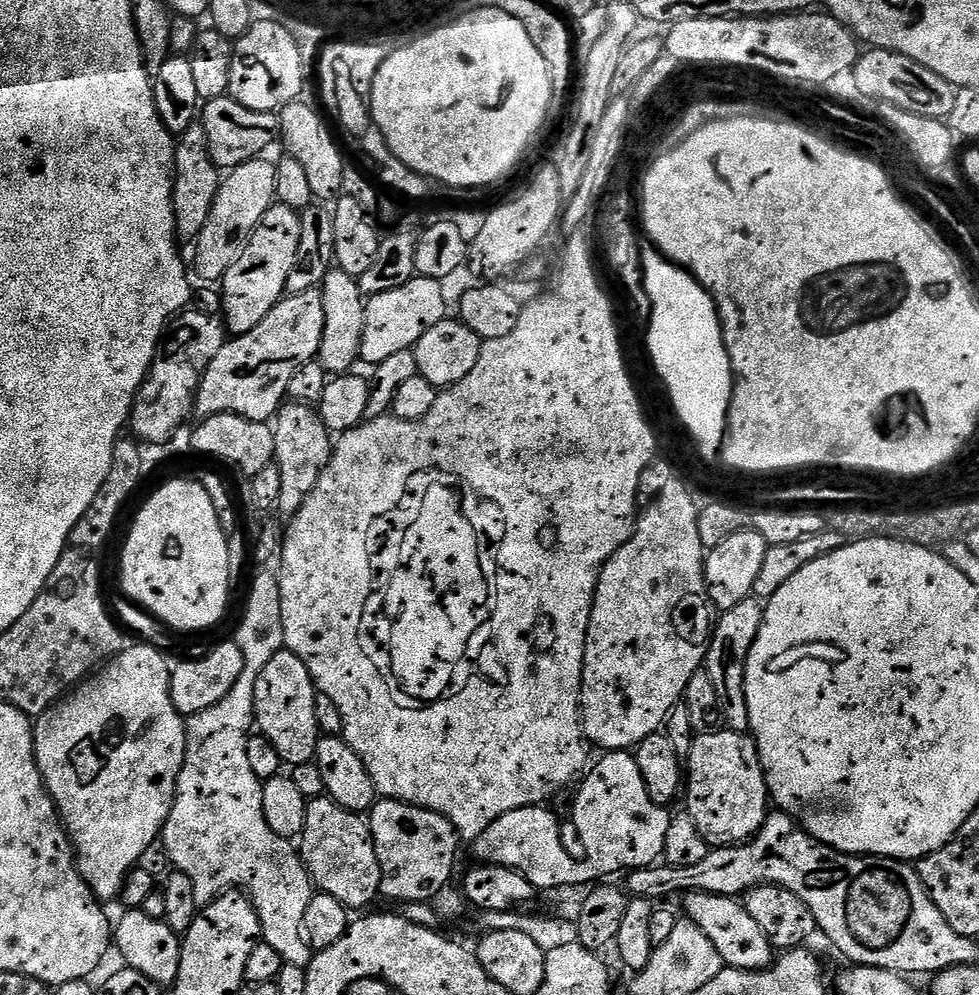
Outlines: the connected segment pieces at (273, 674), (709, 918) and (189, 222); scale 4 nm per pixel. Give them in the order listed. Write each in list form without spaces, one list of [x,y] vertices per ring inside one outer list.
[[[285,650],[274,654],[274,658],[266,662],[262,674],[258,674],[258,682],[254,686],[254,724],[259,735],[265,736],[274,746],[274,750],[278,750],[285,765],[307,764],[315,757],[316,743],[322,739],[316,717],[317,695],[316,684],[312,680],[310,670],[306,670],[302,658],[298,658],[293,652]]]
[[[690,892],[683,897],[687,919],[700,928],[702,934],[714,944],[723,963],[729,968],[741,968],[751,972],[763,972],[774,963],[774,949],[766,938],[762,926],[750,918],[739,899],[731,896],[709,896],[707,892]]]
[[[203,123],[191,124],[185,132],[179,133],[172,167],[174,222],[176,235],[181,241],[194,242],[202,234],[202,226],[206,226],[206,218],[210,218],[210,210],[214,206],[214,198],[220,189],[221,179],[221,169],[217,168],[216,163],[210,158],[206,146]]]

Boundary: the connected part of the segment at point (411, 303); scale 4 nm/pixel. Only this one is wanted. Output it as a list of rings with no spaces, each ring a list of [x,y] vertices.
[[[415,275],[406,286],[398,286],[398,290],[386,290],[386,294],[367,297],[359,359],[375,366],[398,354],[398,350],[415,349],[418,338],[422,338],[430,326],[438,326],[438,322],[446,319],[447,312],[444,311],[448,304],[444,301],[444,287],[439,280]]]

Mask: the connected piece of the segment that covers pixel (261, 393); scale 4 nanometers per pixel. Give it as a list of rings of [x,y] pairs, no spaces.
[[[293,292],[279,300],[246,334],[229,339],[214,354],[214,362],[200,377],[194,412],[207,418],[234,414],[254,422],[268,422],[275,417],[288,396],[290,378],[319,357],[326,310],[322,310],[320,292]]]

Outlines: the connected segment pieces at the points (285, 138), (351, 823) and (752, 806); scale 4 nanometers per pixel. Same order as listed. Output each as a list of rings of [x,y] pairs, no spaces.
[[[305,102],[288,104],[281,108],[278,115],[280,117],[279,143],[284,143],[283,151],[294,158],[302,166],[302,170],[307,175],[310,182],[310,190],[313,197],[320,202],[328,202],[339,197],[344,191],[344,169],[346,161],[340,153],[340,148],[336,145],[336,140],[332,137],[333,129],[326,123],[325,117],[315,112],[310,105]]]
[[[313,797],[308,803],[306,822],[300,835],[302,844],[298,846],[315,887],[327,896],[338,898],[350,910],[366,907],[381,893],[381,864],[377,860],[376,845],[372,841],[369,825],[361,820],[359,815],[334,803],[331,797]]]
[[[731,730],[702,732],[695,739],[688,752],[686,748],[686,814],[694,822],[694,826],[698,826],[709,845],[743,844],[745,840],[755,836],[757,830],[764,825],[770,811],[768,781],[765,780],[764,768],[760,765],[756,741],[751,735]]]

